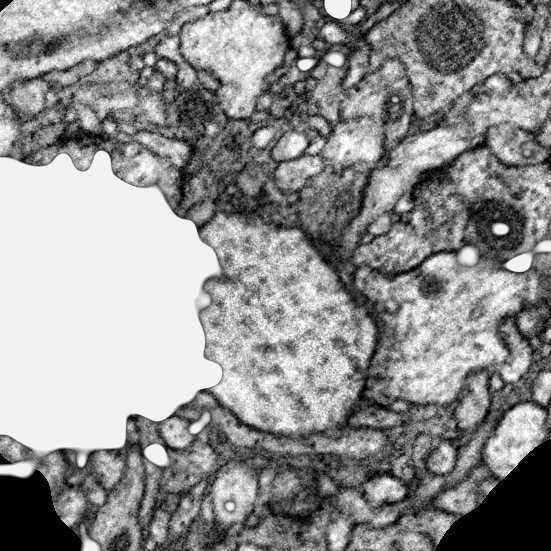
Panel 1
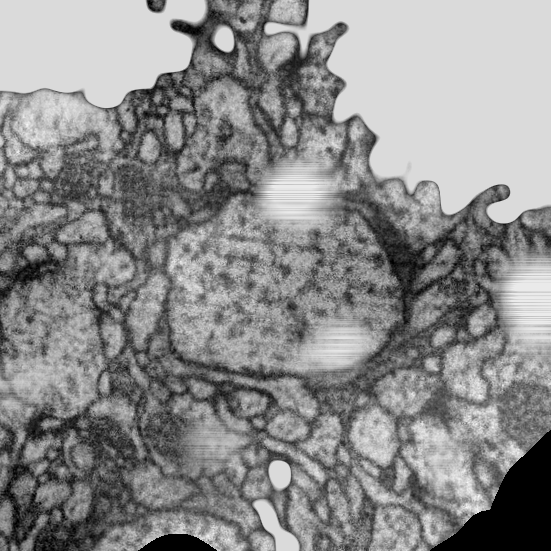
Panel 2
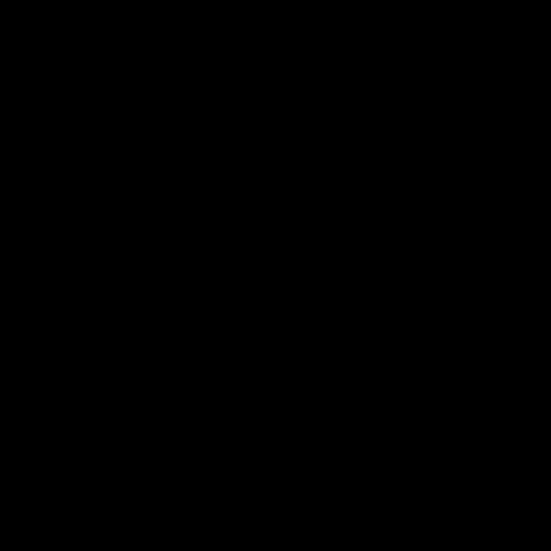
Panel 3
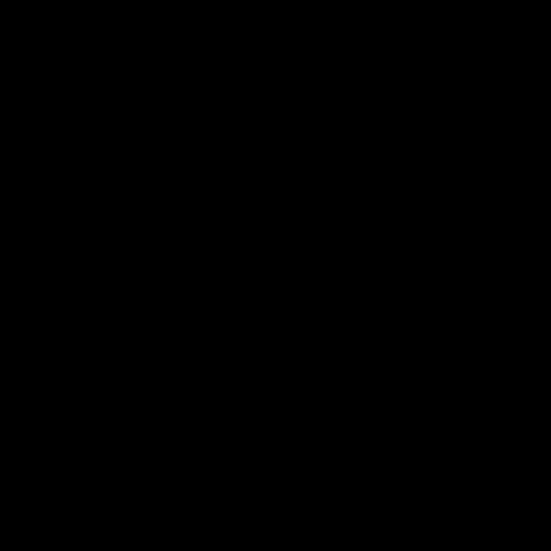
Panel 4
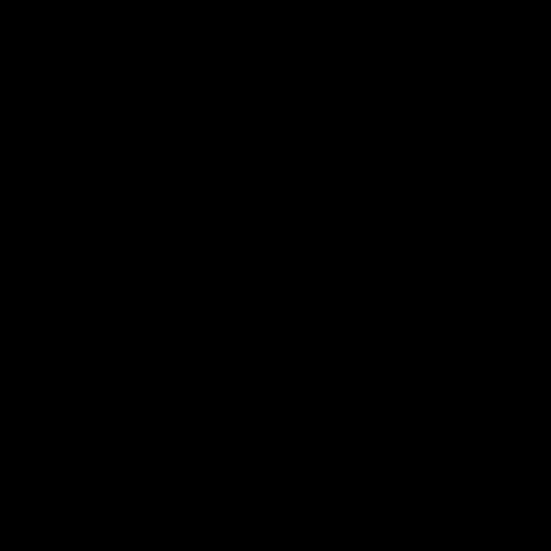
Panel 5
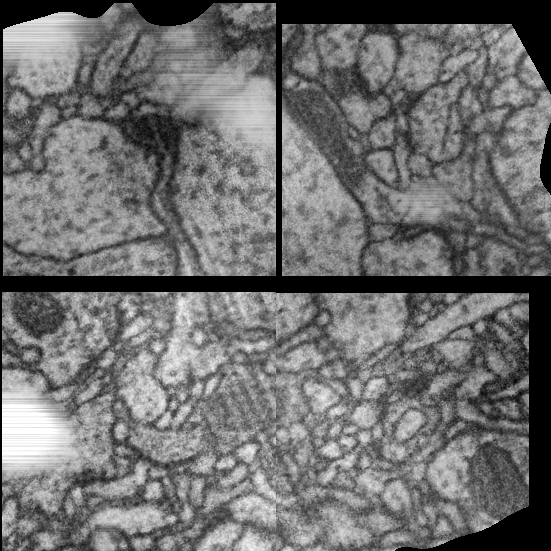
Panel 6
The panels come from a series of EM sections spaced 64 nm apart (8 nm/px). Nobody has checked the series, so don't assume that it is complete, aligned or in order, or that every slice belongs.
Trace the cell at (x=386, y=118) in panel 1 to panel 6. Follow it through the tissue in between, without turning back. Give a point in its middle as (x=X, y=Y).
(x=144, y=397)

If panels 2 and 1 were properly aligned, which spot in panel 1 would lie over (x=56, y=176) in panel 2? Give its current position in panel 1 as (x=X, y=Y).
(x=182, y=92)

